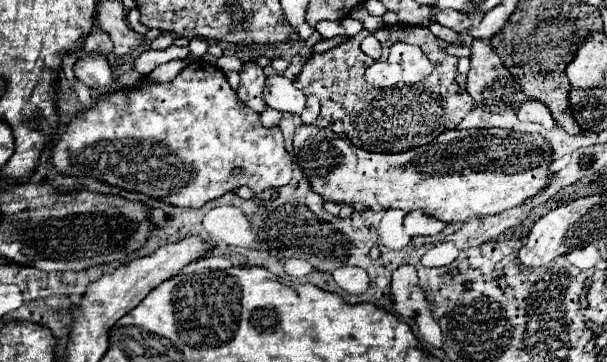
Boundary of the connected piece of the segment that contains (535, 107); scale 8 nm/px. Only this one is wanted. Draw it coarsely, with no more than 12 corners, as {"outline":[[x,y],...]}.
{"outline":[[526,100],[518,108],[522,122],[542,124],[552,130],[556,122],[550,110],[536,100]]}

